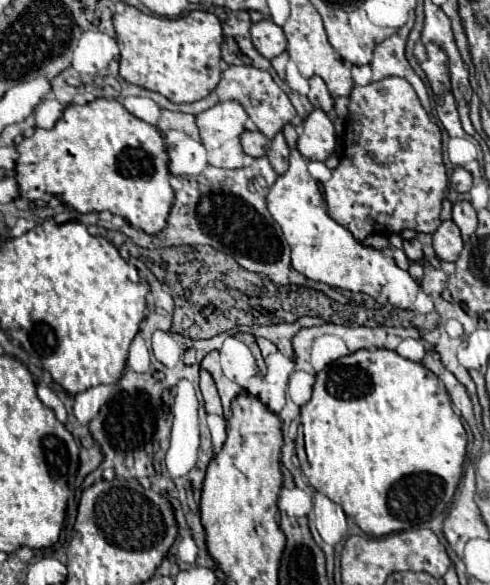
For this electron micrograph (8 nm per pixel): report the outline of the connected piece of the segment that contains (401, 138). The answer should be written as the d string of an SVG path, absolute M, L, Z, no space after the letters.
M387 77L351 91L343 147L345 149L339 165L331 171L331 179L325 181L327 213L331 215L331 219L347 227L359 241L377 231L385 231L383 235L393 235L387 231L399 233L403 229L413 229L417 233L433 233L439 227L433 233L433 247L437 257L443 261L455 261L459 257L463 249L459 227L453 221L441 223L439 219L441 201L445 199L449 189L447 169L441 155L441 131L429 119L419 97L415 95L415 91L411 91L411 85L405 79Z

